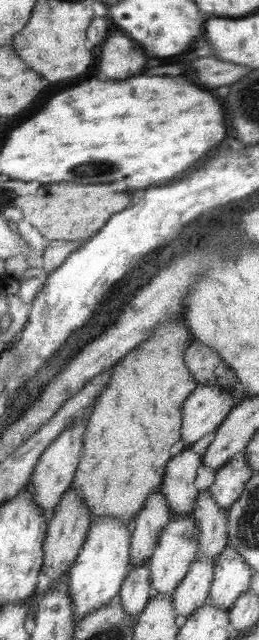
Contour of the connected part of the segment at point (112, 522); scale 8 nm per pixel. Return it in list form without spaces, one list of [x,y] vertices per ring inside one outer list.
[[[101,517],[90,523],[83,546],[69,567],[68,591],[76,622],[117,598],[130,571],[131,531],[129,524],[115,517]]]

